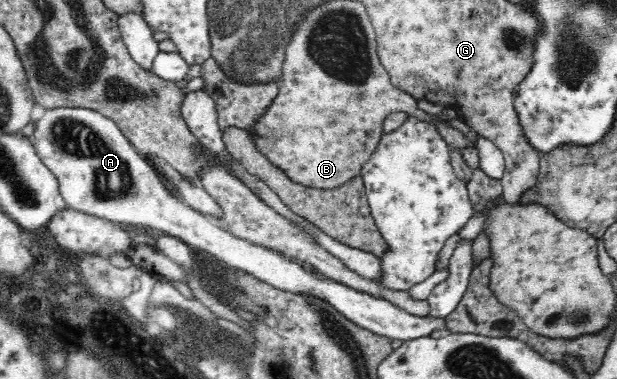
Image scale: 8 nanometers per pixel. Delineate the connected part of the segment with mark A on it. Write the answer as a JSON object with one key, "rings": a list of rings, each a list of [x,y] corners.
{"rings":[[[59,109],[46,110],[44,116],[37,121],[37,129],[33,134],[34,146],[38,151],[38,156],[42,159],[53,175],[58,179],[59,189],[65,203],[70,208],[82,211],[89,215],[105,217],[115,223],[125,225],[143,225],[151,227],[157,231],[163,231],[171,237],[179,237],[197,255],[202,254],[214,261],[223,261],[227,267],[232,267],[238,271],[243,271],[254,277],[257,282],[264,283],[265,286],[272,287],[277,291],[284,291],[288,294],[300,295],[304,298],[318,299],[323,303],[328,303],[344,317],[363,327],[380,337],[401,343],[411,343],[419,339],[433,339],[435,335],[445,335],[447,333],[446,319],[417,319],[404,311],[396,309],[390,303],[359,293],[350,287],[345,287],[340,283],[335,283],[328,277],[315,274],[313,269],[309,269],[305,264],[301,264],[293,258],[289,258],[281,252],[243,241],[228,231],[218,226],[215,219],[211,219],[195,211],[187,205],[179,195],[171,193],[171,186],[165,187],[165,183],[159,177],[157,169],[153,168],[153,162],[143,158],[133,145],[133,142],[122,132],[122,128],[114,120],[100,115],[91,109]]]}

